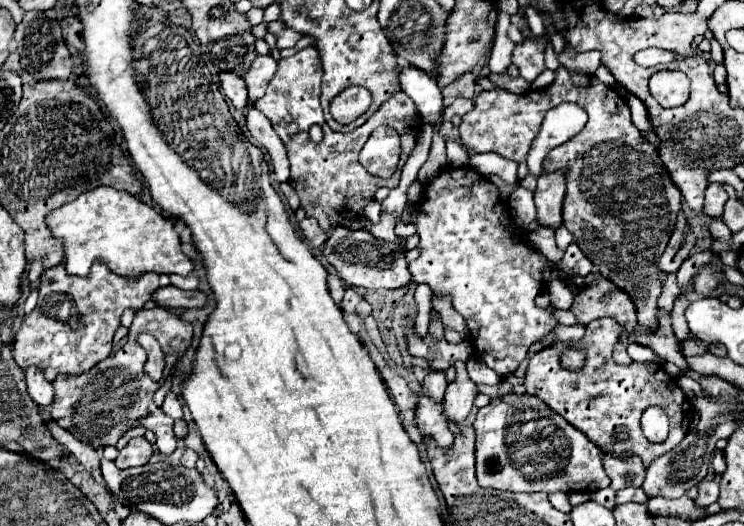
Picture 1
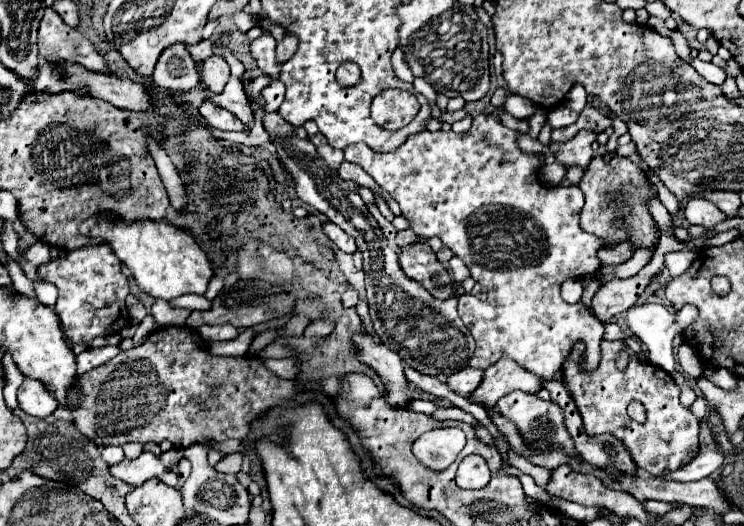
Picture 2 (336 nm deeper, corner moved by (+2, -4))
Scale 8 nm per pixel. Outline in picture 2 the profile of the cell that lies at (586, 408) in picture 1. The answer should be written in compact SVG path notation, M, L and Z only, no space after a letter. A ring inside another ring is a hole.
M603 340L601 342L601 352L603 352L601 364L597 372L587 376L579 372L579 364L577 364L583 352L585 352L583 342L577 342L567 354L567 358L563 360L561 374L563 374L563 384L567 392L571 394L573 402L577 404L577 410L583 418L585 432L589 436L597 436L605 432L617 436L619 440L623 440L623 444L627 444L637 468L643 468L653 476L663 472L663 468L673 468L673 470L679 468L691 456L691 452L699 454L701 424L691 414L691 410L681 404L679 400L681 390L671 378L671 374L667 374L665 370L653 364L639 362L635 352L623 340L613 340L613 342ZM619 350L627 350L631 356L629 366L625 370L615 368L615 354ZM631 400L639 400L647 404L645 424L637 424L635 420L627 416L627 404Z

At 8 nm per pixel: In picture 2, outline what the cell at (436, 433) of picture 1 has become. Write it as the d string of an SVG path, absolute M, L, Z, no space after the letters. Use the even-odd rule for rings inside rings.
M355 334L353 342L359 350L361 362L369 364L385 384L387 402L393 406L407 406L407 378L403 372L403 364L395 352L387 346L377 344L369 334Z

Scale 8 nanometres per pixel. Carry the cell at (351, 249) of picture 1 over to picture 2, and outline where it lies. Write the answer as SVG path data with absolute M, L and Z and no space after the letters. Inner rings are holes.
M417 242L403 246L399 252L399 266L407 278L417 280L431 292L431 296L449 298L453 294L451 276L447 268L437 260L429 244Z

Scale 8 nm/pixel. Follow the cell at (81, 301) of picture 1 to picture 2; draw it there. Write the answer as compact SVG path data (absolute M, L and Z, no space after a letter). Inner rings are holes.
M107 244L83 246L65 256L41 264L39 276L55 284L59 298L55 310L61 318L61 330L71 344L87 344L97 336L105 336L109 328L117 326L123 316L123 302L129 294L129 280L121 270L121 260L115 258Z

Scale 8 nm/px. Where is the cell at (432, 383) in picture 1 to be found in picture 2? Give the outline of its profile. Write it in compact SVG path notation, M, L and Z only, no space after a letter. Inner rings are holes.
M463 368L463 370L455 372L455 374L451 374L445 384L447 384L449 390L453 390L453 392L457 392L461 396L467 396L467 394L471 394L475 390L475 384L479 384L481 376L483 376L483 370Z

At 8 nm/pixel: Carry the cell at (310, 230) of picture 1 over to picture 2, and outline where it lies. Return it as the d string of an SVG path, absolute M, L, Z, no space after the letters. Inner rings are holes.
M325 222L325 224L323 224L323 232L329 236L329 240L331 240L339 250L349 252L349 254L353 254L353 252L357 250L355 240L353 240L349 234L345 234L337 224L333 224L333 222Z

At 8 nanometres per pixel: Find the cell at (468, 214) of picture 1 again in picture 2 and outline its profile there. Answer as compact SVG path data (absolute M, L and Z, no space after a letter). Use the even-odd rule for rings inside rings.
M479 114L465 134L425 130L389 154L379 154L367 144L355 144L345 148L345 160L359 164L399 202L401 216L409 220L409 228L417 236L437 236L443 246L465 260L475 288L471 293L458 296L457 309L477 342L469 366L483 370L499 358L511 358L521 368L549 380L561 368L563 356L571 350L573 342L583 340L587 346L599 346L603 338L605 326L593 318L583 304L567 304L559 296L559 286L567 278L583 276L599 268L597 250L603 246L603 240L587 234L579 226L583 192L579 192L579 188L543 188L543 184L539 184L539 162L533 154L523 154L515 138L517 132L505 128L495 116Z

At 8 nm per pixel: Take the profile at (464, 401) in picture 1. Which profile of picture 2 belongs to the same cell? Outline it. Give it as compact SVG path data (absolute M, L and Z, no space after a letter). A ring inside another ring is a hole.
M499 360L489 366L483 374L481 384L469 394L469 400L483 406L493 408L501 396L513 390L537 392L541 388L541 378L519 368L513 360Z

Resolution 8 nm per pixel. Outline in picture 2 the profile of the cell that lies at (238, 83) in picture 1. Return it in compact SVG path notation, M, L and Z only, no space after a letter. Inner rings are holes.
M213 54L213 56L207 58L205 64L203 64L201 80L207 84L207 88L209 88L213 94L223 92L227 80L229 80L229 64L227 64L221 56Z

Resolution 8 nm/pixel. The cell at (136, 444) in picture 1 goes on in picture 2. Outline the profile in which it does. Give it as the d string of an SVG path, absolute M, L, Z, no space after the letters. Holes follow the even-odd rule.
M171 448L163 452L161 456L155 456L151 452L143 452L135 460L123 460L115 466L111 466L111 474L119 480L125 480L131 486L139 486L151 478L157 478L169 486L177 486L177 474L173 472L173 466L183 458L181 448Z

